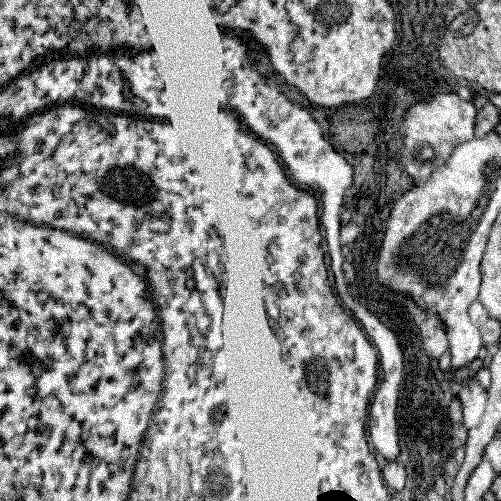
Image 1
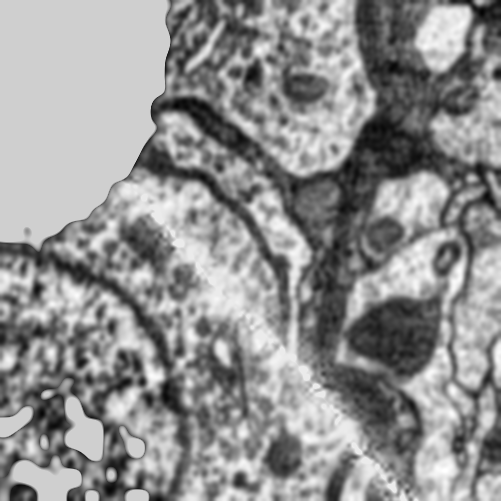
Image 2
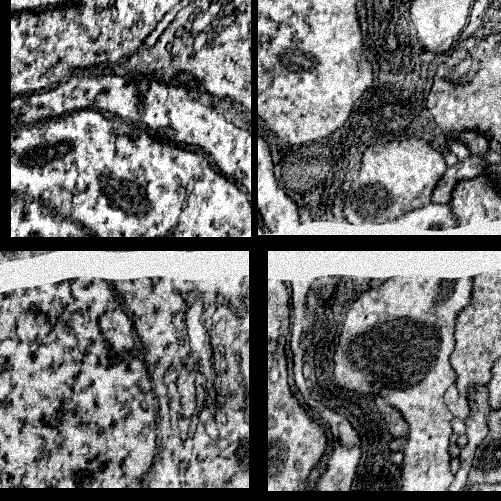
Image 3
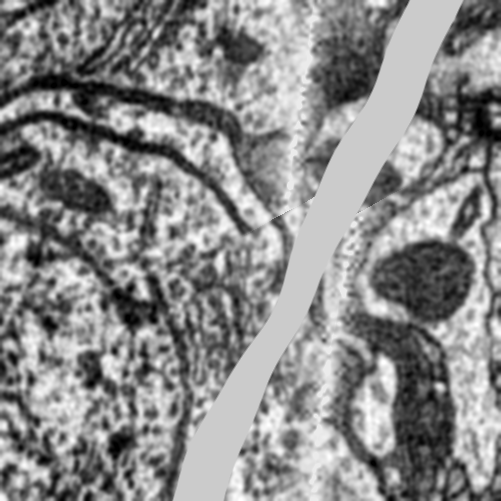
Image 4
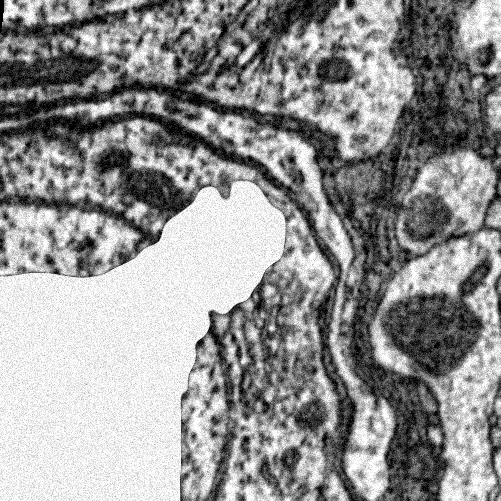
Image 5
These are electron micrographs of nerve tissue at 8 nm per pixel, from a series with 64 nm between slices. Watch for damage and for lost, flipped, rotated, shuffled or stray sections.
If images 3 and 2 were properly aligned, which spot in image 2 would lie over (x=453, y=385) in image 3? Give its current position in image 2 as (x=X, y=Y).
(x=453, y=376)

